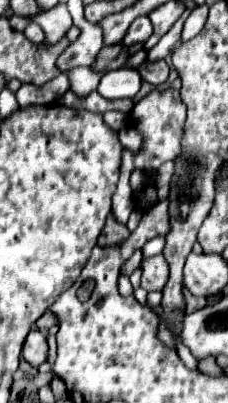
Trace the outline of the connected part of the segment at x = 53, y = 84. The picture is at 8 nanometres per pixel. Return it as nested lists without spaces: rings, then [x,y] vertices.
[[[61,73],[54,79],[42,85],[42,87],[32,87],[32,85],[22,85],[20,91],[16,93],[16,99],[20,107],[30,107],[30,105],[50,105],[56,99],[60,99],[66,91],[70,89],[69,79],[66,73]]]

